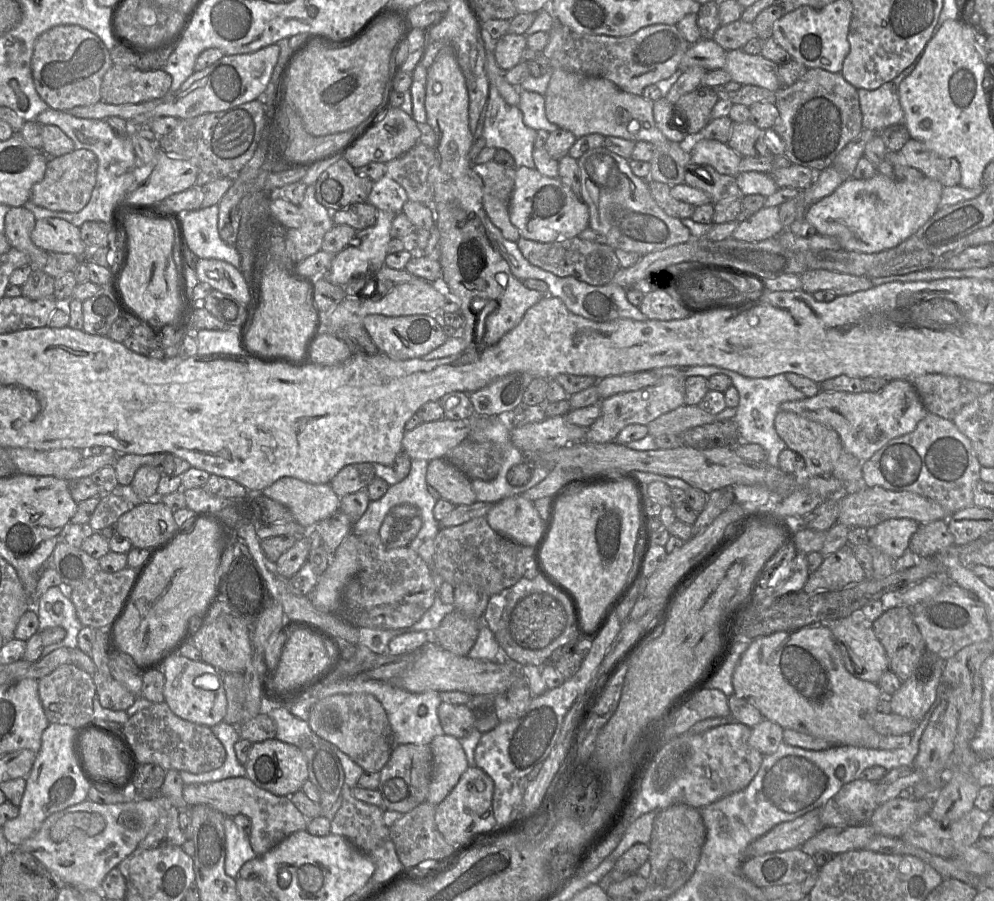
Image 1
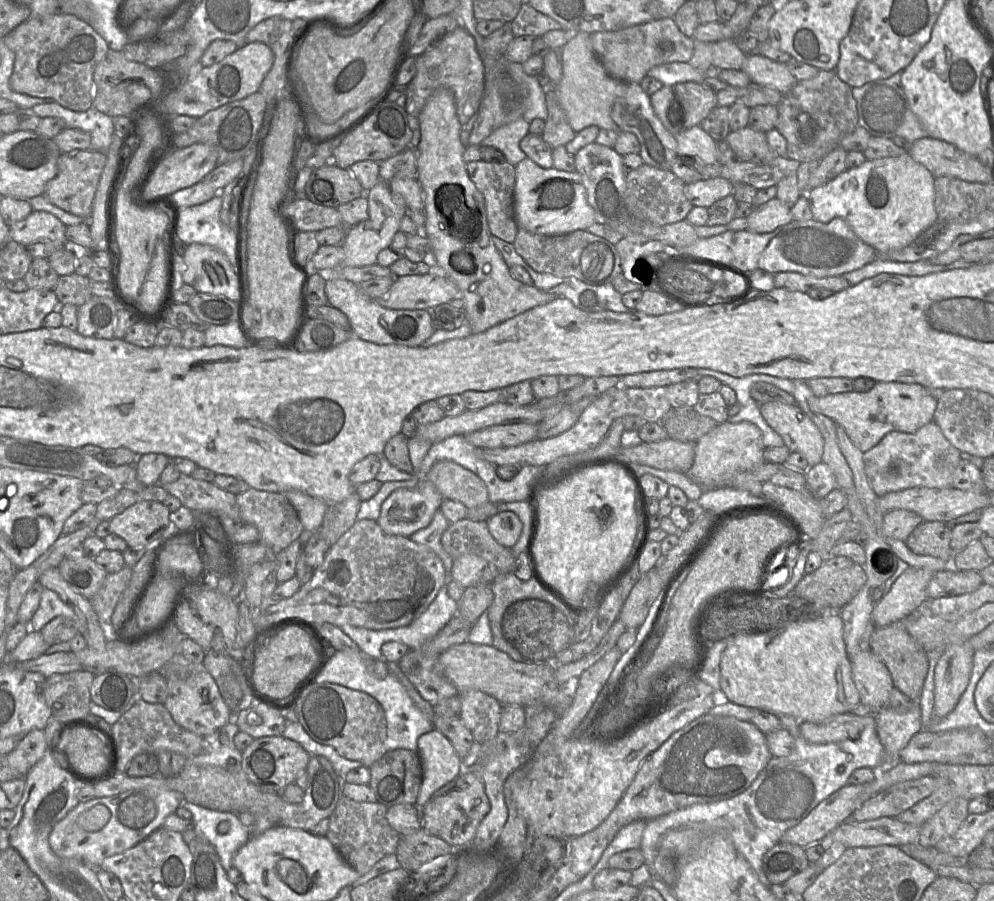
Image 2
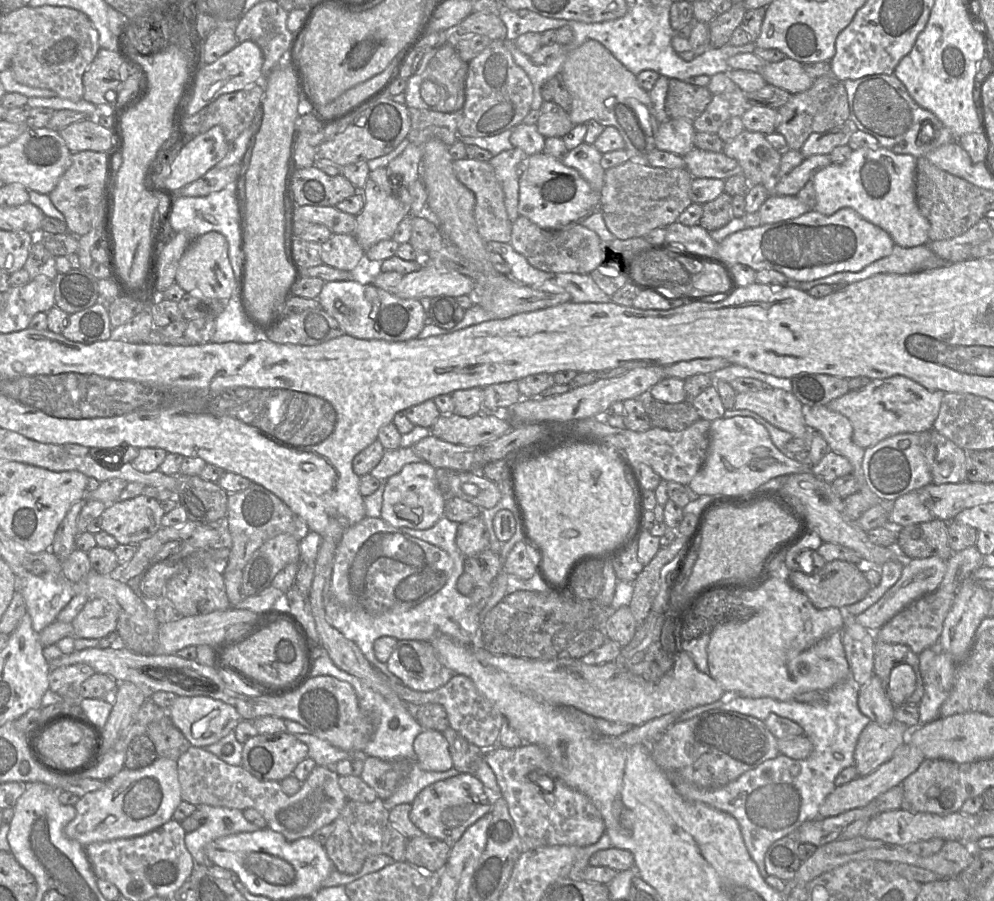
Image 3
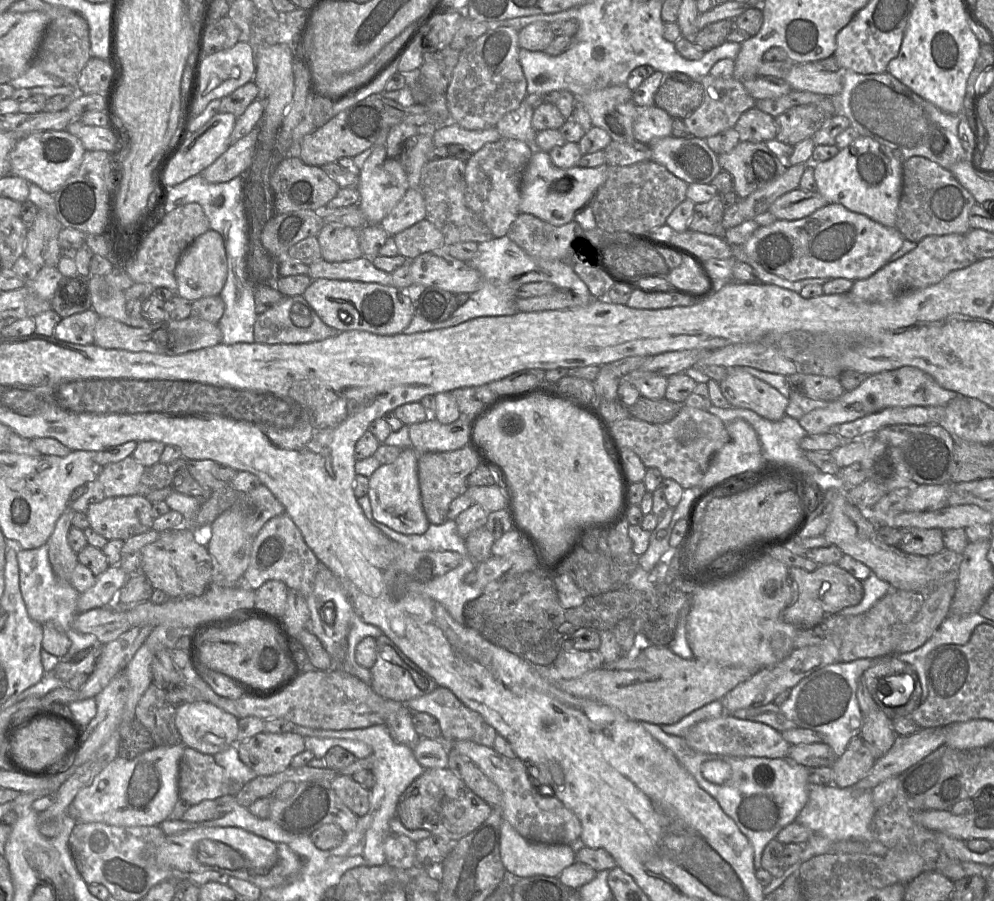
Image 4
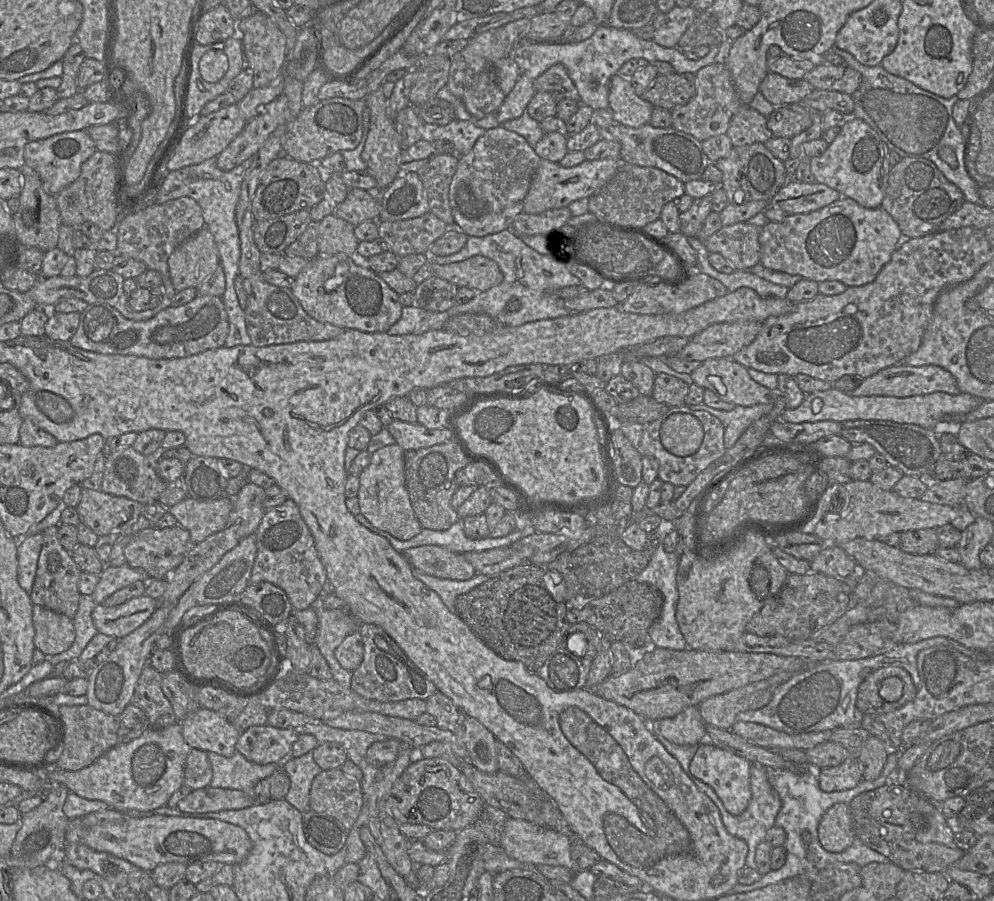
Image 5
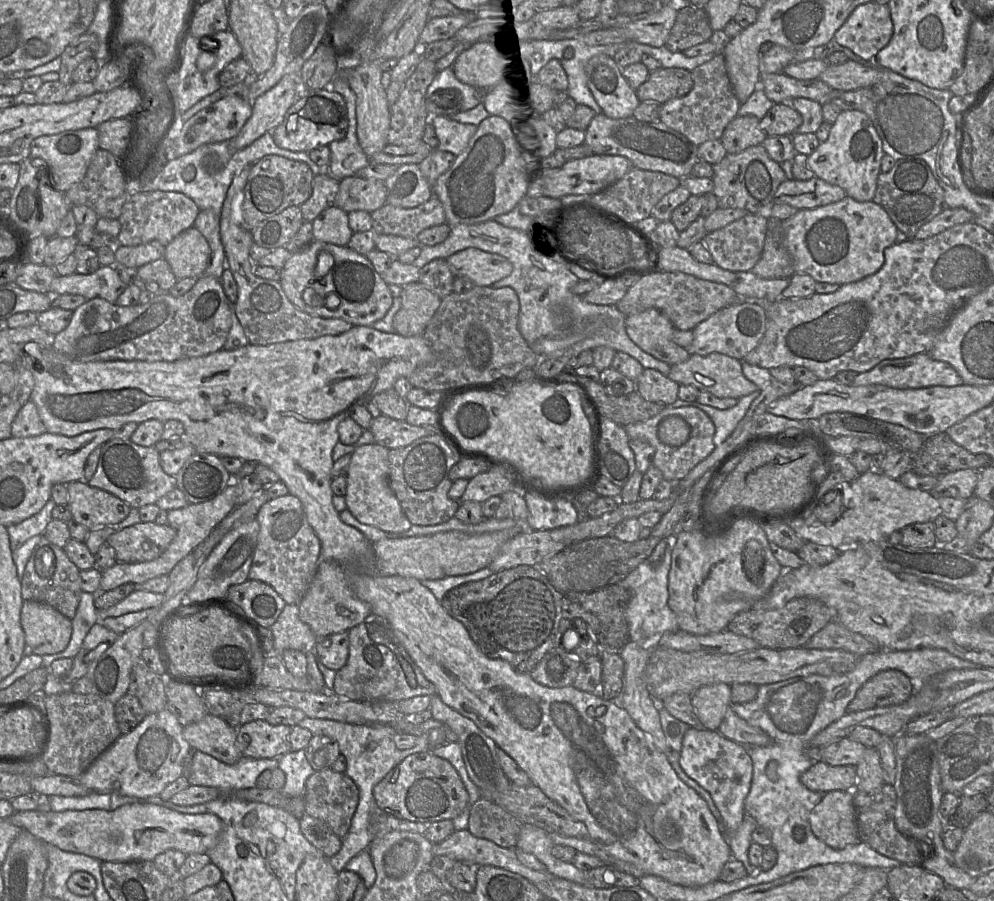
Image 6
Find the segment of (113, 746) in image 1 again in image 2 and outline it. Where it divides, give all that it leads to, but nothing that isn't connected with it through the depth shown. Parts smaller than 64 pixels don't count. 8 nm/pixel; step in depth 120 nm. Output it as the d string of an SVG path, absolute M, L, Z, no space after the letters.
M75 727L67 730L61 744L76 770L90 776L105 777L114 769L114 758L109 740L101 733Z

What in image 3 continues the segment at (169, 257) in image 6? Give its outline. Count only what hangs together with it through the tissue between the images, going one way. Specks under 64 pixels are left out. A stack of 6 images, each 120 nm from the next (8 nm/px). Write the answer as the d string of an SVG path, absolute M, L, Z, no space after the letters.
M211 231L193 240L178 263L175 282L187 293L228 300L237 289L237 281L229 260L226 238L219 232Z

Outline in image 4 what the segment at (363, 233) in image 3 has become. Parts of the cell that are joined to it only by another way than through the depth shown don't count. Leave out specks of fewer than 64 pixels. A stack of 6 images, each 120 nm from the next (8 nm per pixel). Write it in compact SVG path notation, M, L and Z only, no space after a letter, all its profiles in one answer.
M376 144L372 147L374 147L372 153L360 170L357 184L360 194L358 205L367 220L367 224L379 225L410 187L402 164L398 159L388 157L385 144Z

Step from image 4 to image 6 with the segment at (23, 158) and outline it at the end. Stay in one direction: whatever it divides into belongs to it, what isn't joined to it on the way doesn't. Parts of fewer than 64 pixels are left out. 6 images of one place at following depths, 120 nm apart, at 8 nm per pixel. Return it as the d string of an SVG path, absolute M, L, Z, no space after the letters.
M96 128L68 130L53 135L43 135L31 143L30 157L42 159L51 178L53 187L62 193L82 181L98 148Z

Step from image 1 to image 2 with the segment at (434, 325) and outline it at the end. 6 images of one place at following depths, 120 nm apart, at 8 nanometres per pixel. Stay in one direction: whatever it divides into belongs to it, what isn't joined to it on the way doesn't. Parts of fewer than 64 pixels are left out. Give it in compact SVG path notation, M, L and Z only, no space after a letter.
M329 277L325 284L328 305L343 312L354 337L379 345L401 345L419 347L435 331L427 310L393 310L381 306L377 301L363 295L357 284L342 277Z

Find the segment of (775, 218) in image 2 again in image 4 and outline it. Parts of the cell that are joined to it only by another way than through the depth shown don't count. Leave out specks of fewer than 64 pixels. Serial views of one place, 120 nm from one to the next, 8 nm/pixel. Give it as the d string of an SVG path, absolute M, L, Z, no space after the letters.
M798 187L778 199L769 207L777 220L799 220L826 206L827 201L819 192L810 192Z

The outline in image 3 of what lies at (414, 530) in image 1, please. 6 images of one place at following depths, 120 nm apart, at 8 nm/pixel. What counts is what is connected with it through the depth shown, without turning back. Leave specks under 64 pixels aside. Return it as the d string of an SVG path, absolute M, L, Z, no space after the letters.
M426 462L406 464L399 473L385 481L380 518L395 528L427 530L442 516L446 498L436 477L436 469Z

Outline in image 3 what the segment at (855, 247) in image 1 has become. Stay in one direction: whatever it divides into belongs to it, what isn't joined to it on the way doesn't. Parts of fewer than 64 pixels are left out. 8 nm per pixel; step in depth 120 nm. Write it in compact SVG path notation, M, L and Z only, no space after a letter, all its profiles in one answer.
M885 147L853 150L842 164L830 164L813 177L815 210L829 216L842 208L851 208L868 222L886 231L895 245L904 248L926 245L930 223L920 212L915 194L917 158L895 154Z

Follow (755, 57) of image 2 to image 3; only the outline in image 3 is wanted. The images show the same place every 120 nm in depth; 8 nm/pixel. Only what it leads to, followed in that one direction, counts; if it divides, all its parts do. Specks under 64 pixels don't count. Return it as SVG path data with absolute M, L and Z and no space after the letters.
M788 57L779 62L767 62L760 74L768 85L784 89L791 95L808 90L815 80L805 72L803 64Z

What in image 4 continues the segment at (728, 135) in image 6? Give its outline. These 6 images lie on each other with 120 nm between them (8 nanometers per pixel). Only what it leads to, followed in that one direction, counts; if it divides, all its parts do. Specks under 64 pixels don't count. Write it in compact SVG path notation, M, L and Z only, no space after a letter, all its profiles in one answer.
M755 106L740 116L734 129L739 133L740 141L753 143L766 143L769 140L775 139L777 135L775 117Z

